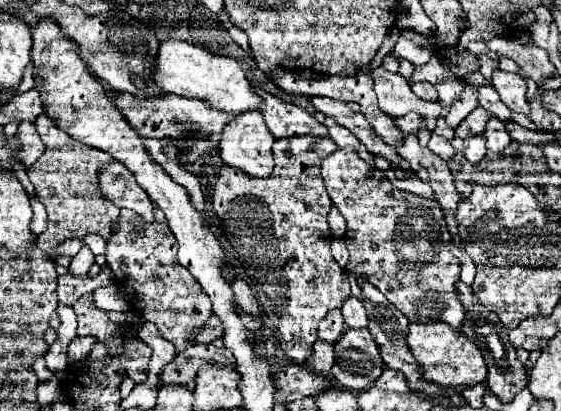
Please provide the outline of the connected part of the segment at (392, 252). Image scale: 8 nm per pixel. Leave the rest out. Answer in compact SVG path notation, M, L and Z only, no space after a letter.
M340 148L332 152L326 156L326 160L322 160L320 170L330 200L346 220L344 240L350 252L346 270L356 276L364 276L370 284L374 284L400 312L406 314L410 322L444 320L452 328L462 330L466 308L462 306L456 288L456 282L460 280L460 260L450 250L452 236L448 232L440 204L434 198L424 198L396 188L382 170L362 160L354 148Z

